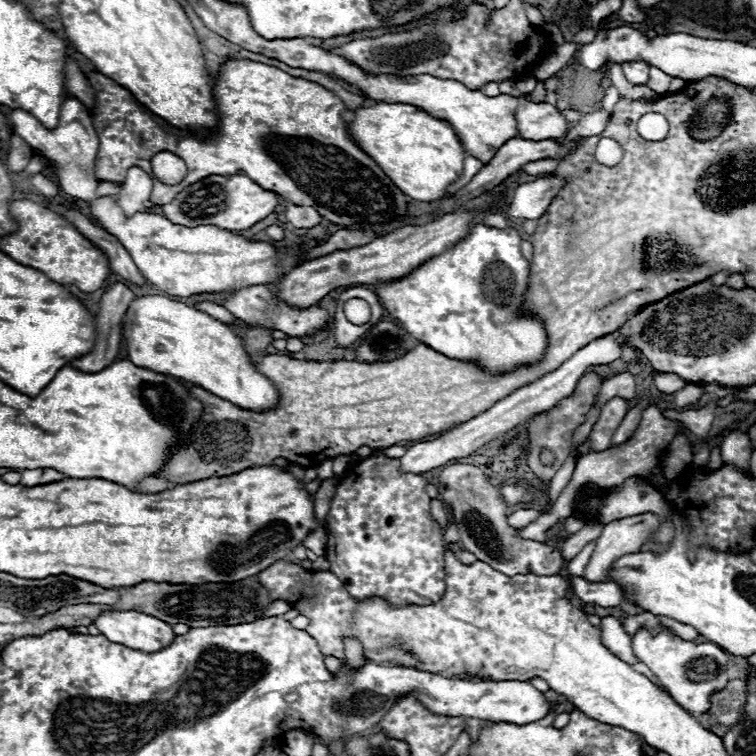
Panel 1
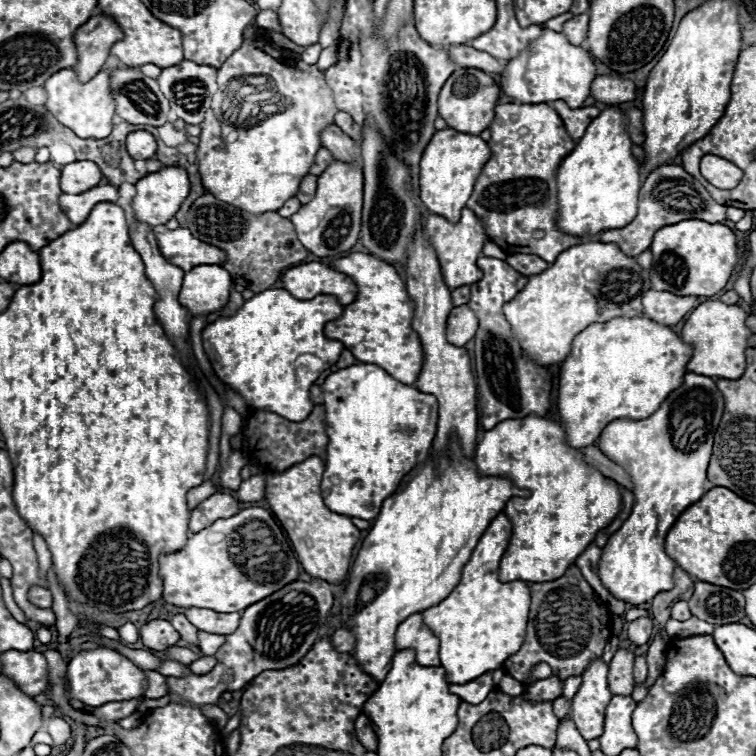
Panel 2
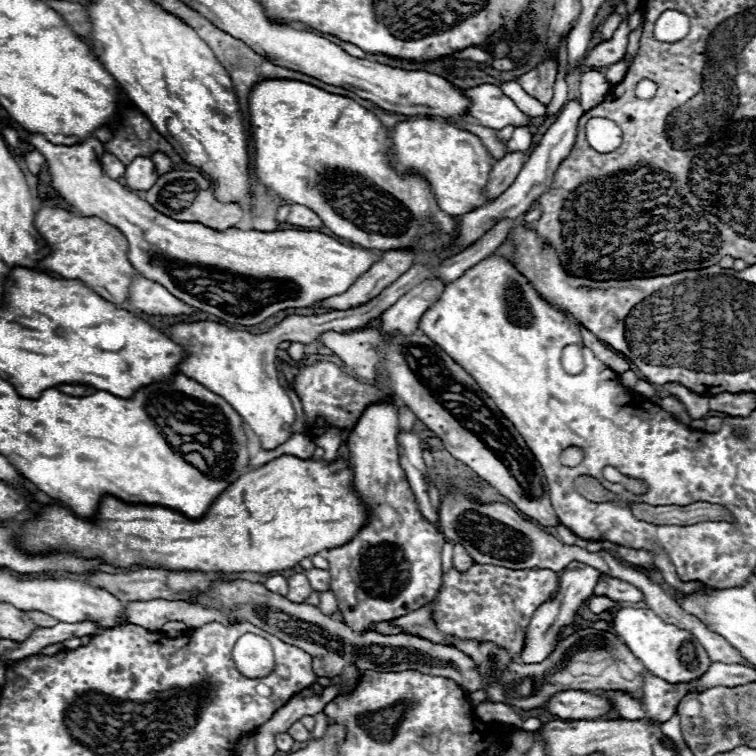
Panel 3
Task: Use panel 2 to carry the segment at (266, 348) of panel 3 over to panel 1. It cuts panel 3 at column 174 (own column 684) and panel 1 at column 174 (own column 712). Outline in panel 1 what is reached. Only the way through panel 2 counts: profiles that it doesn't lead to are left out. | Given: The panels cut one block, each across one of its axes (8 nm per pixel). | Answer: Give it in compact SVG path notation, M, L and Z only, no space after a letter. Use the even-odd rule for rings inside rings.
M166 296L134 298L122 318L122 336L128 348L128 358L134 366L186 380L244 410L260 412L278 402L274 384L256 372L234 330L192 306Z

